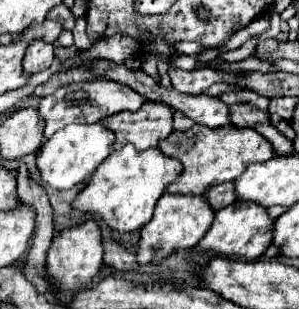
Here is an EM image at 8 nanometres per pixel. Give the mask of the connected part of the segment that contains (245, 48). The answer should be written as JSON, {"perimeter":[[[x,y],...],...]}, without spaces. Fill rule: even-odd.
{"perimeter":[[[254,37],[246,41],[238,49],[234,49],[234,51],[224,51],[224,53],[220,53],[218,59],[220,59],[220,61],[244,61],[253,54],[255,46],[256,38]]]}

